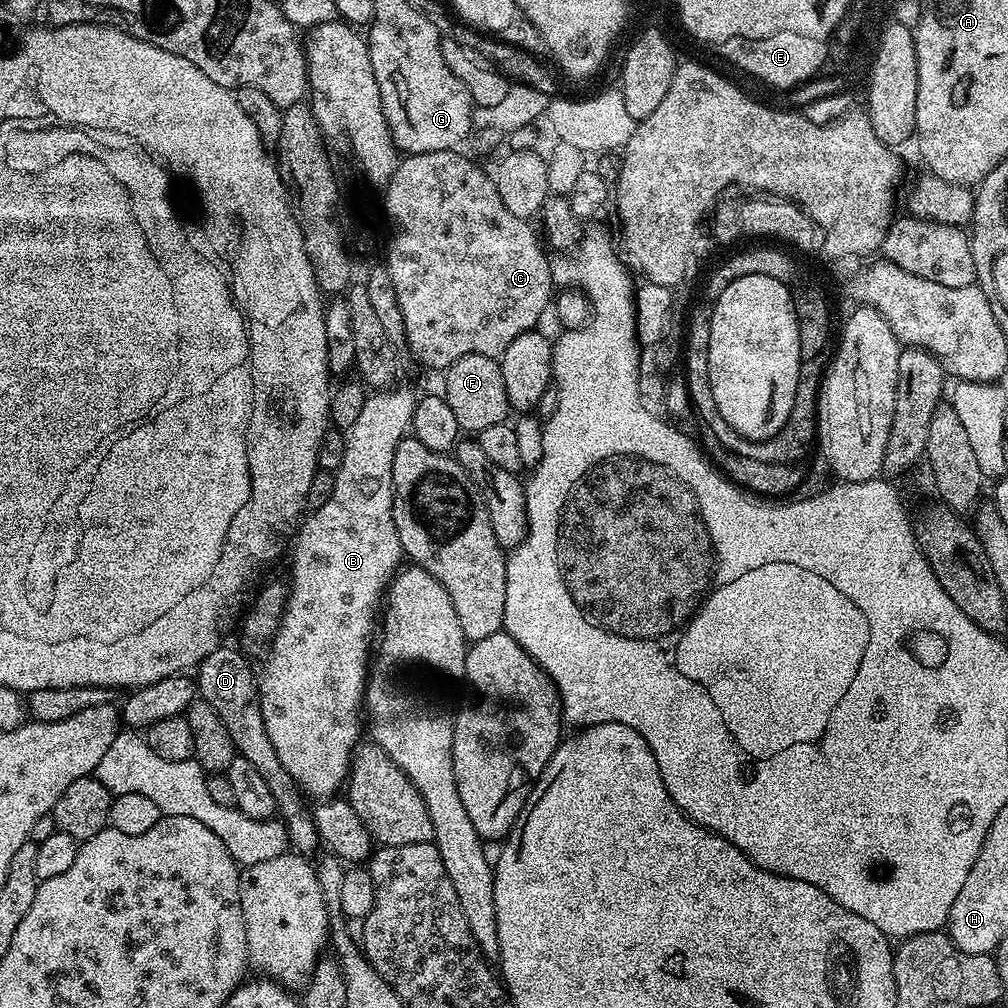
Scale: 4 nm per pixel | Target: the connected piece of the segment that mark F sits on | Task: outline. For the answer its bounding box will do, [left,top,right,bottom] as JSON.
[443,354,510,434]

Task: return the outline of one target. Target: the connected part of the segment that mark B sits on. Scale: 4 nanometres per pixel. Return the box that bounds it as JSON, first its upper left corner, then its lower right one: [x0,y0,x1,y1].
[258,386,417,798]

